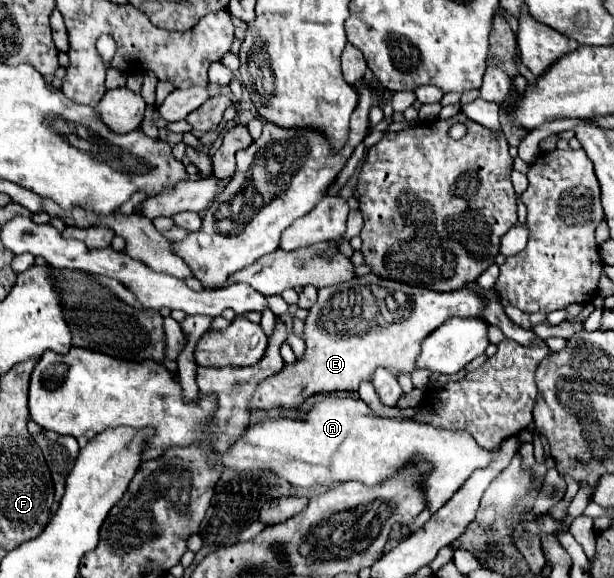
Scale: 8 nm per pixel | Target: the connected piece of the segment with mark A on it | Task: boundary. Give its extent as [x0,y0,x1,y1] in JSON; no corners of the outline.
[222,396,494,512]

